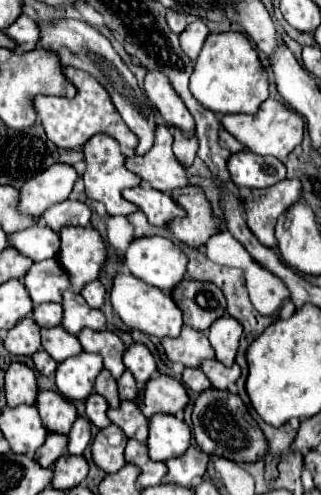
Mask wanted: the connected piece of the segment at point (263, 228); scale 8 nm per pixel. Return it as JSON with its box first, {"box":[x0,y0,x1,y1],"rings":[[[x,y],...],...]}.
{"box":[244,178,300,248],"rings":[[[284,178],[266,190],[252,190],[248,198],[244,198],[246,222],[252,234],[264,244],[274,248],[274,226],[278,216],[288,210],[300,198],[300,182]]]}

